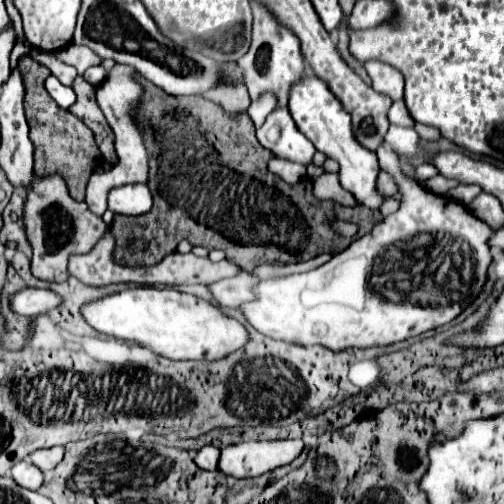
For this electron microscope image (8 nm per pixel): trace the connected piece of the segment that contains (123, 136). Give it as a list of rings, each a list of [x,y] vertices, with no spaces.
[[[116,64],[112,68],[112,74],[108,74],[106,82],[102,82],[96,88],[96,98],[98,98],[98,106],[104,112],[112,132],[114,132],[114,148],[118,154],[118,164],[106,172],[106,174],[98,174],[92,176],[88,182],[90,186],[124,186],[124,184],[132,184],[132,182],[146,182],[148,180],[148,152],[144,148],[142,142],[142,134],[136,128],[134,120],[130,118],[130,110],[140,102],[142,98],[142,86],[134,80],[134,68],[130,66],[122,66]]]

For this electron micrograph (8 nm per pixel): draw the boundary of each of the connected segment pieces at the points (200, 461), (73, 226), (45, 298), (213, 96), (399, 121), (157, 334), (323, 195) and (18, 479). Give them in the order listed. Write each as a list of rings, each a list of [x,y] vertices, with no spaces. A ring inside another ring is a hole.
[[[204,446],[202,450],[198,450],[194,462],[202,470],[216,470],[218,468],[218,458],[220,458],[220,448],[216,448],[216,446]]]
[[[58,174],[32,180],[32,188],[28,190],[24,204],[24,222],[28,240],[34,250],[32,274],[46,282],[64,282],[68,278],[68,256],[90,252],[108,230],[102,218],[88,210],[86,202],[76,202],[68,194],[66,182]]]
[[[24,288],[12,296],[12,308],[14,312],[22,316],[38,316],[48,310],[54,310],[62,304],[62,298],[52,290],[42,288]]]
[[[242,82],[240,86],[216,86],[216,90],[210,90],[208,94],[200,94],[200,96],[222,106],[226,114],[244,114],[248,112],[250,106],[250,96],[246,84]]]
[[[403,99],[393,102],[388,110],[388,120],[396,126],[414,126],[414,120],[408,116],[408,110]]]
[[[128,286],[118,294],[110,294],[102,300],[86,304],[82,308],[82,314],[86,322],[98,332],[128,342],[138,342],[170,360],[214,362],[240,350],[250,340],[248,330],[236,318],[226,316],[212,302],[168,286]]]
[[[320,174],[314,180],[314,194],[320,200],[334,200],[342,206],[352,206],[350,194],[340,186],[338,174]]]
[[[22,460],[12,468],[12,478],[16,484],[28,490],[38,490],[44,484],[44,474],[28,460]]]

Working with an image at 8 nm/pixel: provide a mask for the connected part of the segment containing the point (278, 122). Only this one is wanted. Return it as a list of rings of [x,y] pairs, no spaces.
[[[278,108],[268,114],[266,122],[262,128],[256,130],[258,140],[264,148],[274,152],[274,156],[298,162],[302,166],[310,168],[312,178],[316,178],[322,170],[322,166],[312,166],[312,156],[316,148],[312,142],[296,128],[288,108]]]

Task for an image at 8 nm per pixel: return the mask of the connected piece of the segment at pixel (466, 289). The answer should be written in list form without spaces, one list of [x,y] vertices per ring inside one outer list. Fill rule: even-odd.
[[[380,146],[376,154],[380,168],[396,178],[402,194],[400,208],[320,268],[262,280],[254,288],[256,300],[240,308],[264,336],[302,346],[316,344],[332,352],[390,346],[452,322],[482,292],[492,262],[488,240],[494,230],[468,212],[464,204],[432,194],[418,182],[408,182],[400,174],[400,160],[394,150]],[[382,252],[384,296],[372,282]]]

